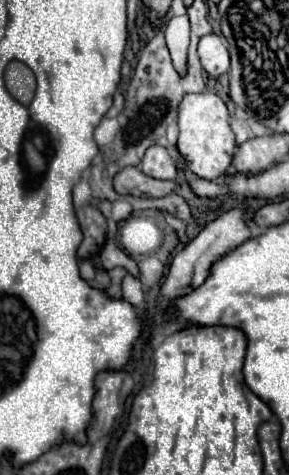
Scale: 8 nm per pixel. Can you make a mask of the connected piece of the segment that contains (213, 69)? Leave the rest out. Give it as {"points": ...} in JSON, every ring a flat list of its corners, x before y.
{"points":[[207,34,199,40,199,58,209,76,221,76,229,72,229,51,223,35]]}

